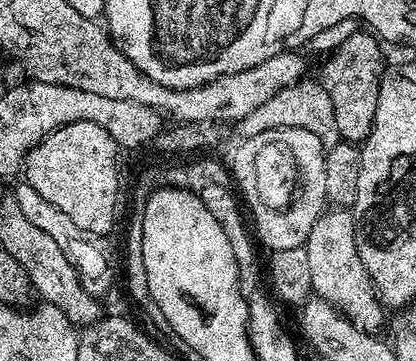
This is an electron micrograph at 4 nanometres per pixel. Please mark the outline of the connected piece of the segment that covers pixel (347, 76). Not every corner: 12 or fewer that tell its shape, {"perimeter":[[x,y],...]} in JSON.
{"perimeter":[[358,30],[327,56],[345,143],[363,144],[386,70],[381,40]]}

